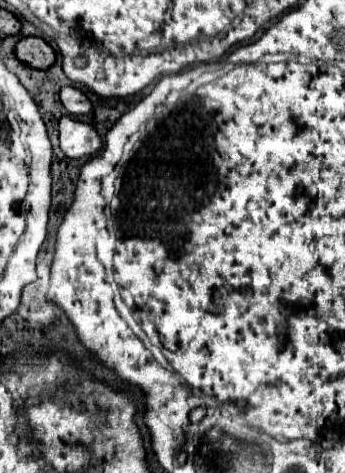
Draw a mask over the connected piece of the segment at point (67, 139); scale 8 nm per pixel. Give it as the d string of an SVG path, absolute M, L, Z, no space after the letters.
M72 116L60 118L60 148L68 158L92 156L102 148L102 138L92 124L80 122Z

